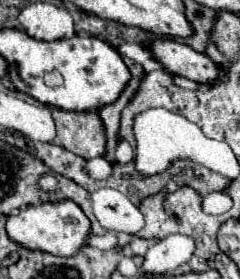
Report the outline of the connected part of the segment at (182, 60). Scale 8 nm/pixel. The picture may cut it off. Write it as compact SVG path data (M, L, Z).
M154 38L146 44L146 48L162 64L162 68L166 68L172 74L184 76L188 80L210 84L220 74L220 68L206 54L200 54L176 40Z

